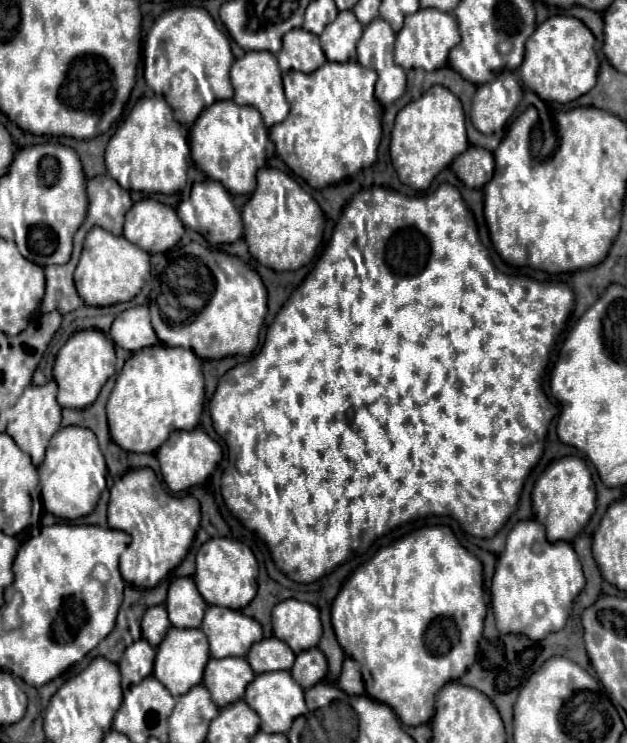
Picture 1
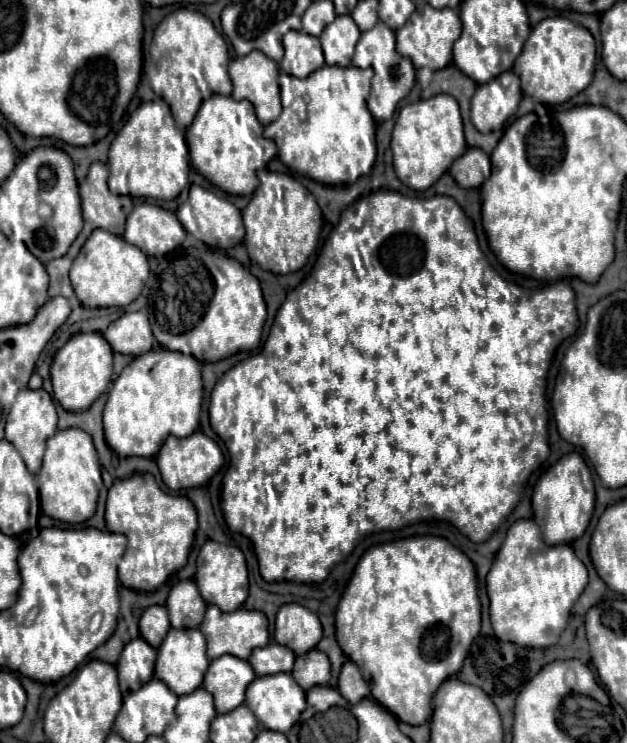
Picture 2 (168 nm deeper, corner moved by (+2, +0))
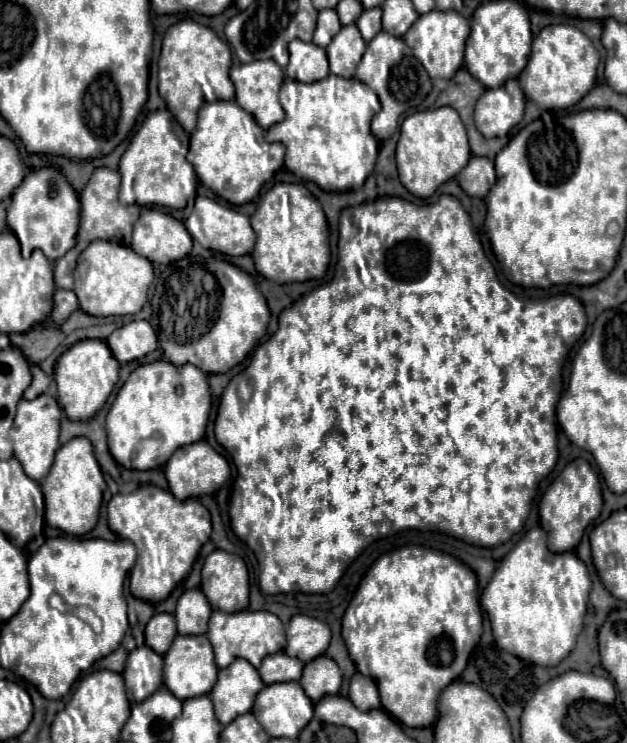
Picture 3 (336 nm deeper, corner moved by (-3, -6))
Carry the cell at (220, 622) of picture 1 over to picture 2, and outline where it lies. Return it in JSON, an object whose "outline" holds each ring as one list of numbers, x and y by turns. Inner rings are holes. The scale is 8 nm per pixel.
{"outline":[[215,605,207,607,205,619,201,623,201,633,205,633,207,639,207,655,209,659,217,659,221,655,235,655,241,659,247,659,249,653,255,647,265,647,269,643,269,631,267,631,267,619,261,611,247,611,237,609,233,613,223,613]]}

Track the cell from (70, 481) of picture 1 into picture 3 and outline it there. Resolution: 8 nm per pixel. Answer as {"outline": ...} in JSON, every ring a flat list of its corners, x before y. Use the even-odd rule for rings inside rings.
{"outline":[[74,437,56,453,48,477,40,483,44,493,44,521,50,527,62,529,70,535,86,535,98,523,102,491,106,489,102,471,92,453,92,443,86,437]]}

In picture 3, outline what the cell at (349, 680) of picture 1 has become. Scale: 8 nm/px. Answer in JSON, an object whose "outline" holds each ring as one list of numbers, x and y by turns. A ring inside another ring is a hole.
{"outline":[[354,673,350,681,350,691,348,691,350,701,360,709,360,711,370,711,380,707,380,697,374,679,364,677,362,673]]}

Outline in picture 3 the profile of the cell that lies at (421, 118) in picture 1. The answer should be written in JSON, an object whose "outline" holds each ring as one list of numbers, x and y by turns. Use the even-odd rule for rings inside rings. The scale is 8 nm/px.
{"outline":[[440,107,414,113,404,119,396,149,396,165,402,185,416,197,430,197,442,183,454,179,468,163,470,147,464,123,456,109]]}

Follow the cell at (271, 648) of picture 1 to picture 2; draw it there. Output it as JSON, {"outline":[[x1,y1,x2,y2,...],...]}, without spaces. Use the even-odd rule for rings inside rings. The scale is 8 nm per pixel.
{"outline":[[269,643,261,649,253,649,249,663,253,665,257,675,271,675,279,671,291,671,295,661,295,653,291,649,285,649,285,645]]}

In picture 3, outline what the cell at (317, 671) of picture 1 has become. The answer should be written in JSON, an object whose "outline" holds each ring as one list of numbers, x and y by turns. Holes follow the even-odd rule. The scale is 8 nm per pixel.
{"outline":[[320,655,304,667,300,685,312,701,320,701,326,695,336,695,342,685,340,667,334,659]]}

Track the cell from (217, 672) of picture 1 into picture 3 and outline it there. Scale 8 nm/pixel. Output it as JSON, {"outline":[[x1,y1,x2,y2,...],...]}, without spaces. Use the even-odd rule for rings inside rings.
{"outline":[[236,659,230,667,220,669,218,681,210,693,216,719,226,725,232,723,238,715,250,711,262,687,264,683,258,671,246,663,246,659]]}

